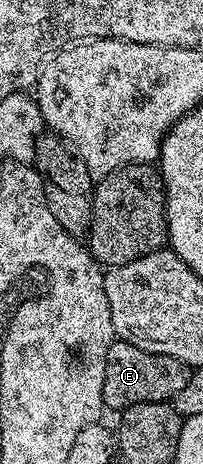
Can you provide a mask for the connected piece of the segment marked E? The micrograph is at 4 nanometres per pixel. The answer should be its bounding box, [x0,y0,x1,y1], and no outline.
[102,339,187,411]

